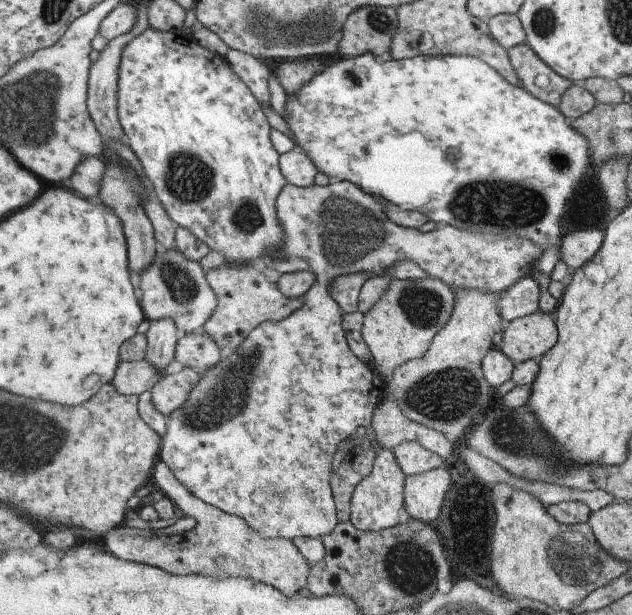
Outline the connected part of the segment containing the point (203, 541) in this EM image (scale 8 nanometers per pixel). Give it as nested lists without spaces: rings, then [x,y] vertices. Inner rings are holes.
[[[160,456],[156,462],[153,477],[160,488],[159,494],[162,496],[167,495],[178,508],[183,508],[183,512],[187,516],[193,516],[199,522],[197,528],[193,528],[182,535],[169,536],[156,534],[153,536],[141,536],[141,534],[125,534],[129,530],[121,530],[121,527],[117,527],[117,532],[115,530],[109,531],[104,537],[104,546],[107,551],[128,561],[161,567],[173,575],[185,576],[191,573],[199,573],[209,575],[210,577],[217,577],[218,579],[253,579],[259,583],[273,585],[288,597],[295,597],[297,594],[306,593],[308,578],[309,575],[312,575],[312,565],[292,540],[281,537],[266,537],[257,532],[251,525],[248,525],[244,518],[230,515],[228,512],[201,500],[175,476],[171,467]]]

